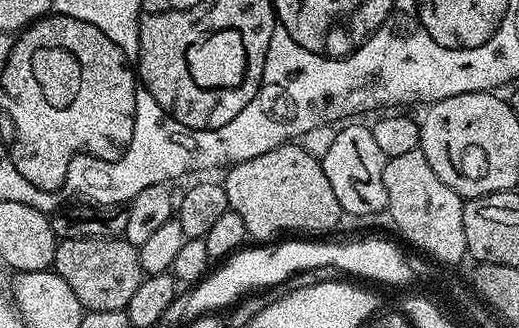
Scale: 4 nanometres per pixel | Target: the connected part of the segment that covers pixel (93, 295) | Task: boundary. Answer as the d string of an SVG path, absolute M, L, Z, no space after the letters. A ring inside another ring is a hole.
M124 238L63 240L58 243L51 268L59 274L59 278L63 278L63 282L67 282L67 286L71 286L82 309L90 312L119 312L131 302L143 279L137 249L138 245L130 244Z

